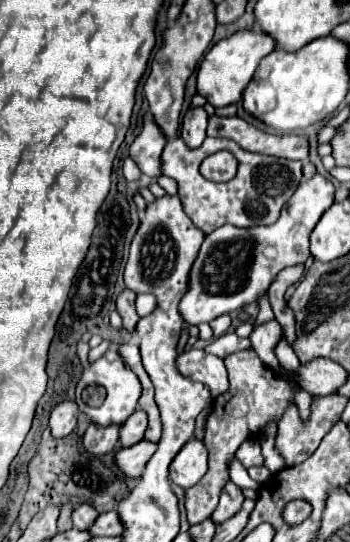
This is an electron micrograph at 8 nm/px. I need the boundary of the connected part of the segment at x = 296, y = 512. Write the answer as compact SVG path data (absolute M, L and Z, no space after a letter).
M293 500L286 505L282 511L282 517L286 525L296 525L308 519L312 513L312 507L304 500Z

